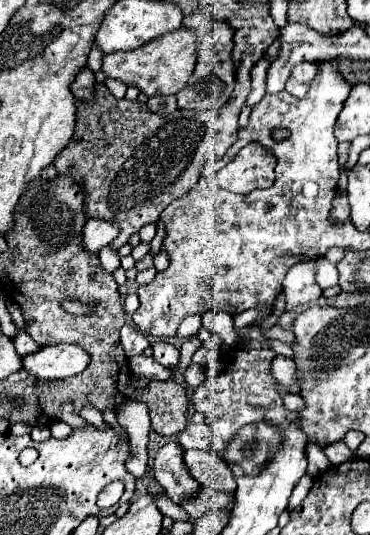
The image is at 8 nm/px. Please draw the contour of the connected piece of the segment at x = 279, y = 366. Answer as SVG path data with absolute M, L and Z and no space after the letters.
M277 356L277 358L273 360L271 374L277 378L279 384L283 384L283 386L287 386L287 388L299 382L299 380L297 380L297 366L295 366L295 362L289 360L289 358L285 358L285 356Z

